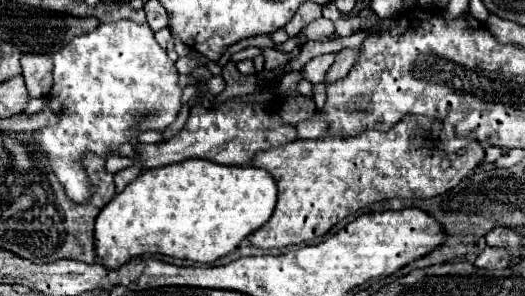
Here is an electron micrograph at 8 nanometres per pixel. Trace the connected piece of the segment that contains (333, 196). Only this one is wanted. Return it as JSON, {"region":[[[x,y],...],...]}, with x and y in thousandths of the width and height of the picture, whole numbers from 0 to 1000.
{"region":[[[770,392],[739,446],[697,439],[682,459],[655,459],[655,466],[625,453],[621,466],[560,473],[545,493],[514,500],[507,514],[488,520],[480,554],[491,568],[507,568],[526,608],[530,689],[518,736],[476,797],[476,818],[495,838],[541,838],[549,824],[587,818],[594,804],[621,791],[636,757],[712,682],[743,669],[796,676],[846,655],[850,642],[865,635],[880,601],[895,595],[903,568],[922,541],[926,514],[914,480],[895,480],[888,500],[865,520],[842,514],[842,500],[834,500],[838,439],[842,439],[838,405],[823,405],[815,392]]]}

